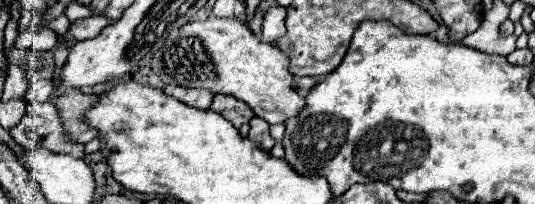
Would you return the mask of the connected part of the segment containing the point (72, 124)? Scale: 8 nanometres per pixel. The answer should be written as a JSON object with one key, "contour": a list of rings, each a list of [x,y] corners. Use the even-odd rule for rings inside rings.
{"contour":[[[78,89],[65,90],[63,94],[51,94],[51,102],[59,110],[63,130],[67,130],[73,142],[87,144],[97,136],[97,130],[89,128],[83,122],[83,114],[87,112],[87,108],[93,106],[95,98],[95,94],[84,94]]]}

